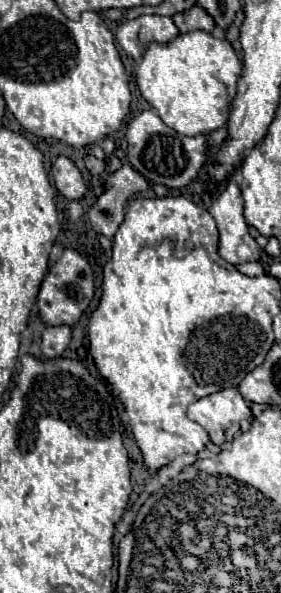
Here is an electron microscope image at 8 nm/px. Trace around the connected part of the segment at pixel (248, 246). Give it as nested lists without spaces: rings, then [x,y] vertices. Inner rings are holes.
[[[228,182],[228,195],[222,195],[210,207],[210,214],[220,230],[218,252],[230,264],[255,262],[260,259],[260,247],[248,234],[248,224],[242,216],[242,196],[236,182]]]

